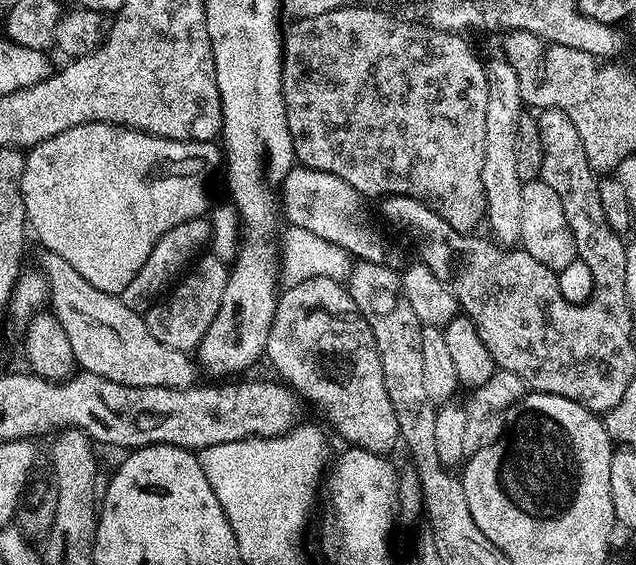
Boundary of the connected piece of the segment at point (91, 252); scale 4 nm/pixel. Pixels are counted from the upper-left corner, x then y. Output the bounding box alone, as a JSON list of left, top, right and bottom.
[22,121,221,295]

